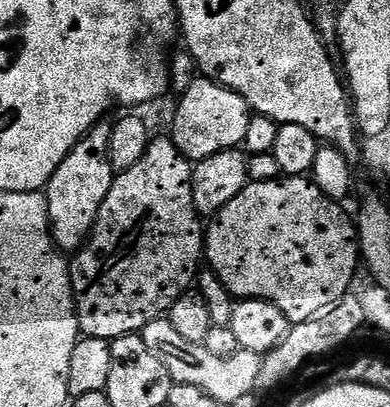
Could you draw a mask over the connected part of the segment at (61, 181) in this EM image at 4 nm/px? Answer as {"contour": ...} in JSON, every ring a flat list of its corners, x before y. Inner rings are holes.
{"contour":[[100,122,90,128,82,140,69,150,65,162,57,166,53,178,45,189,47,209,51,219,51,236,55,245,64,254,74,254,87,242,97,222,97,214,101,210,101,202,109,194,117,175,109,158,109,136,112,125]]}

